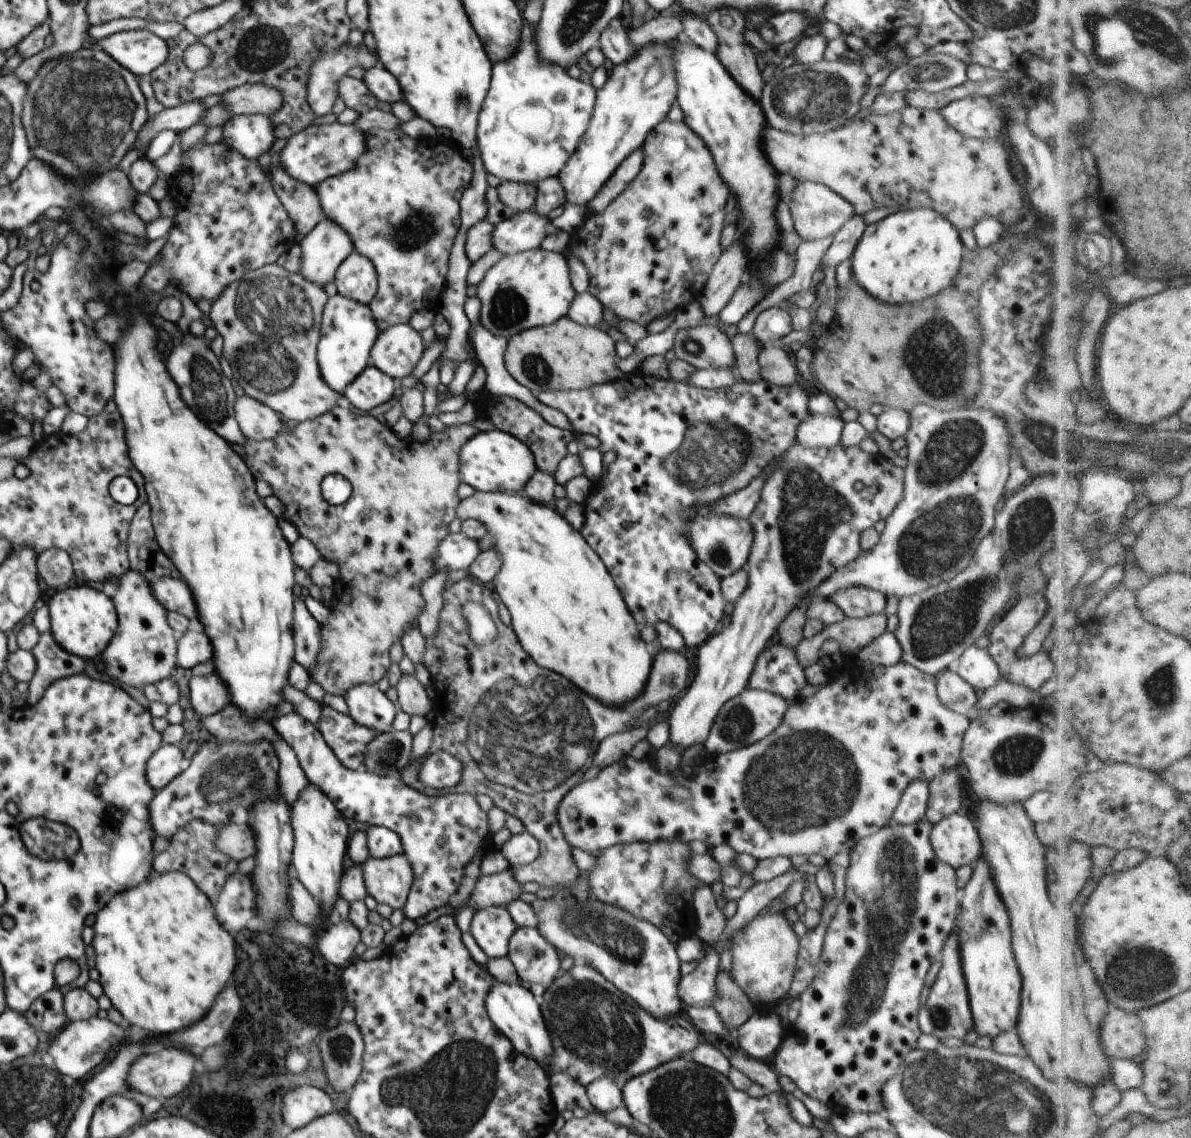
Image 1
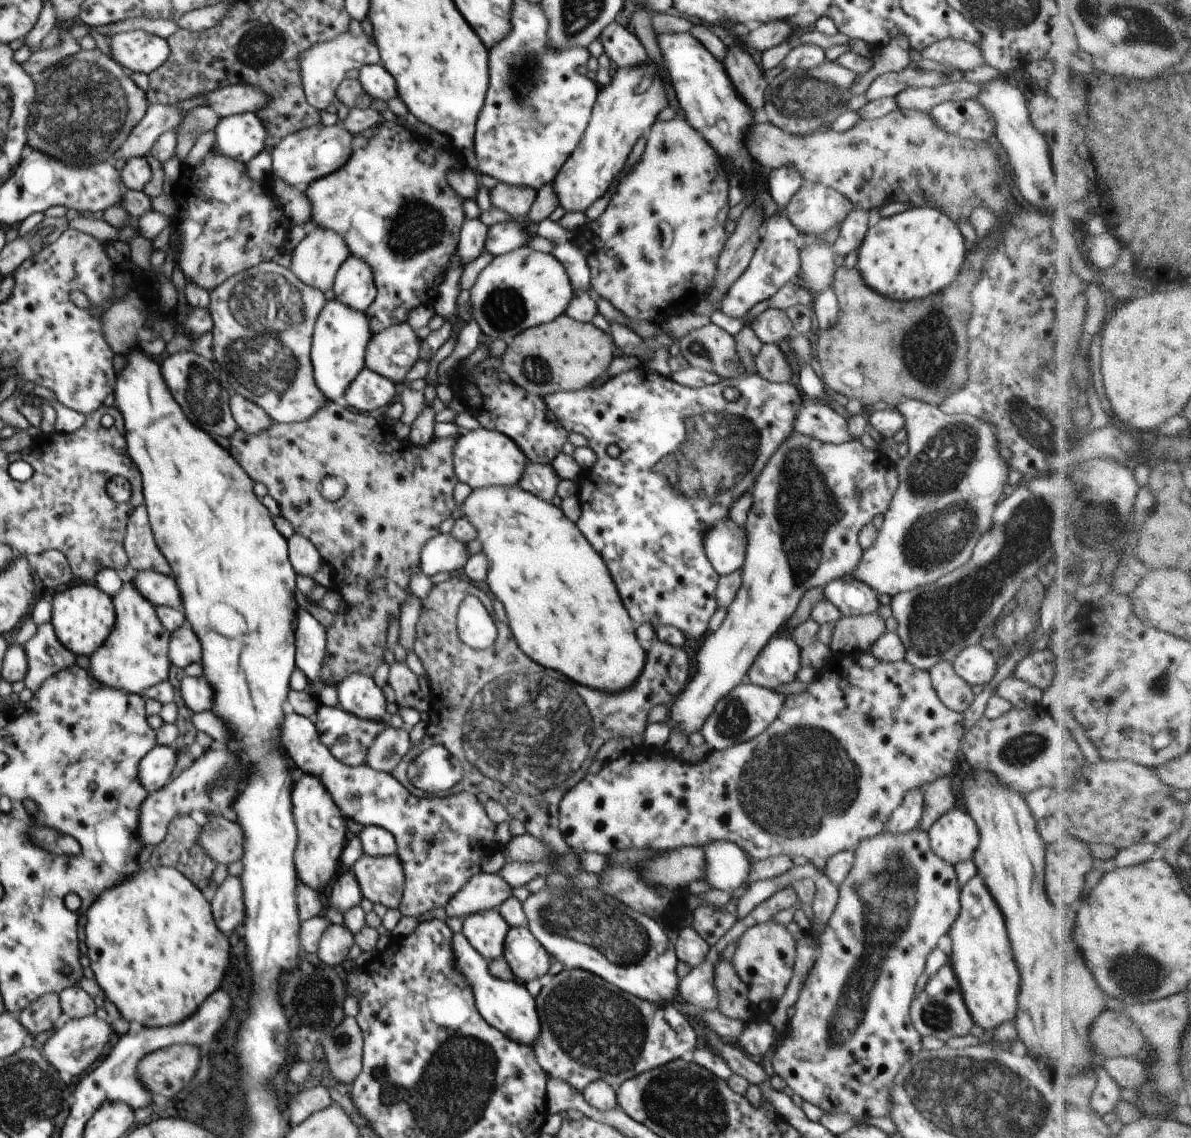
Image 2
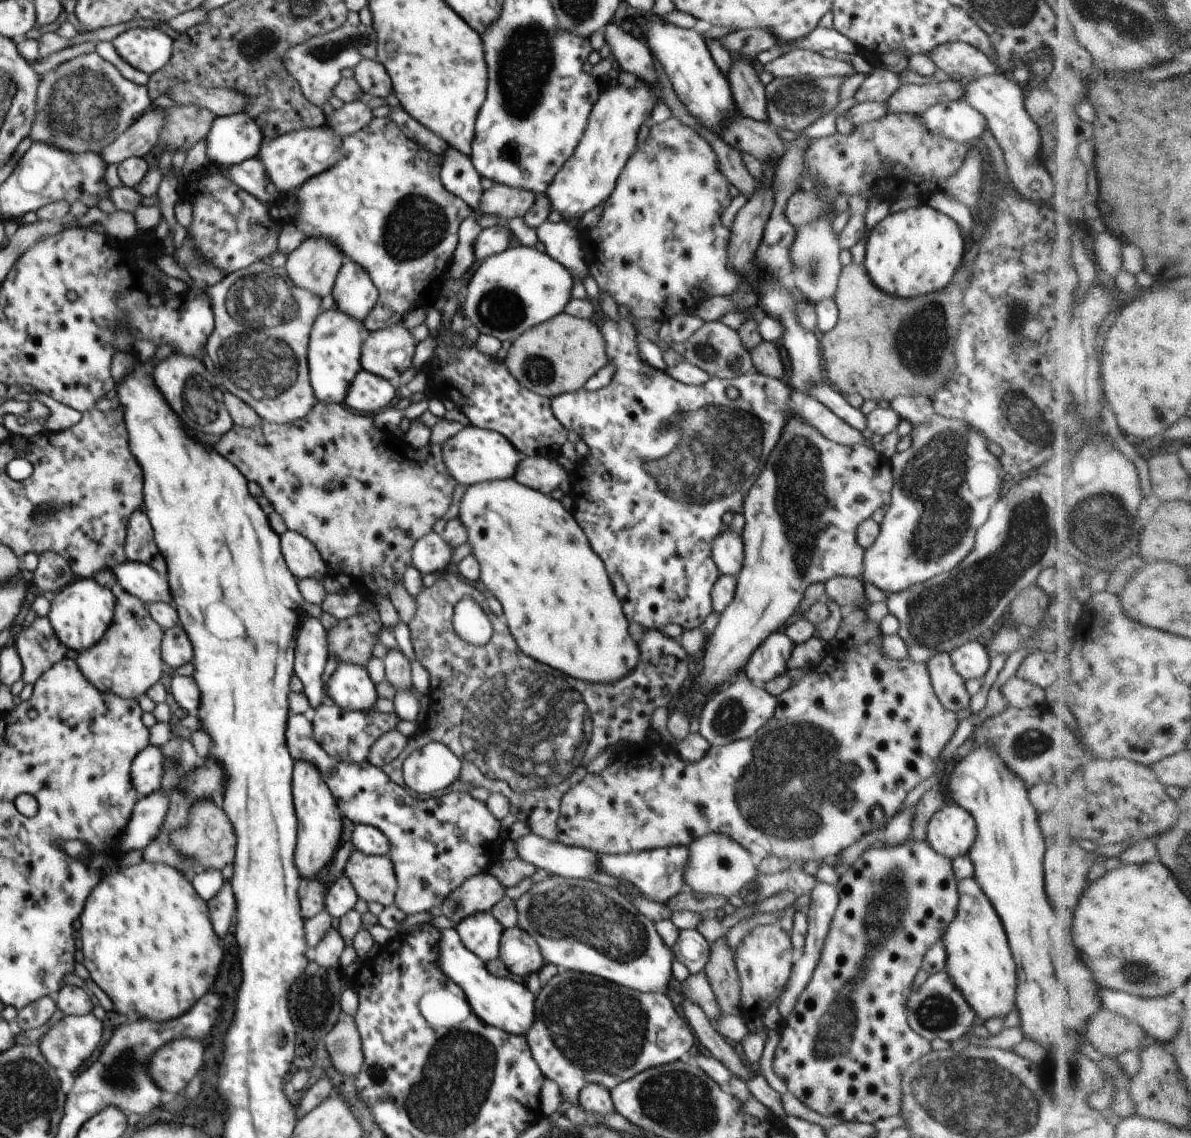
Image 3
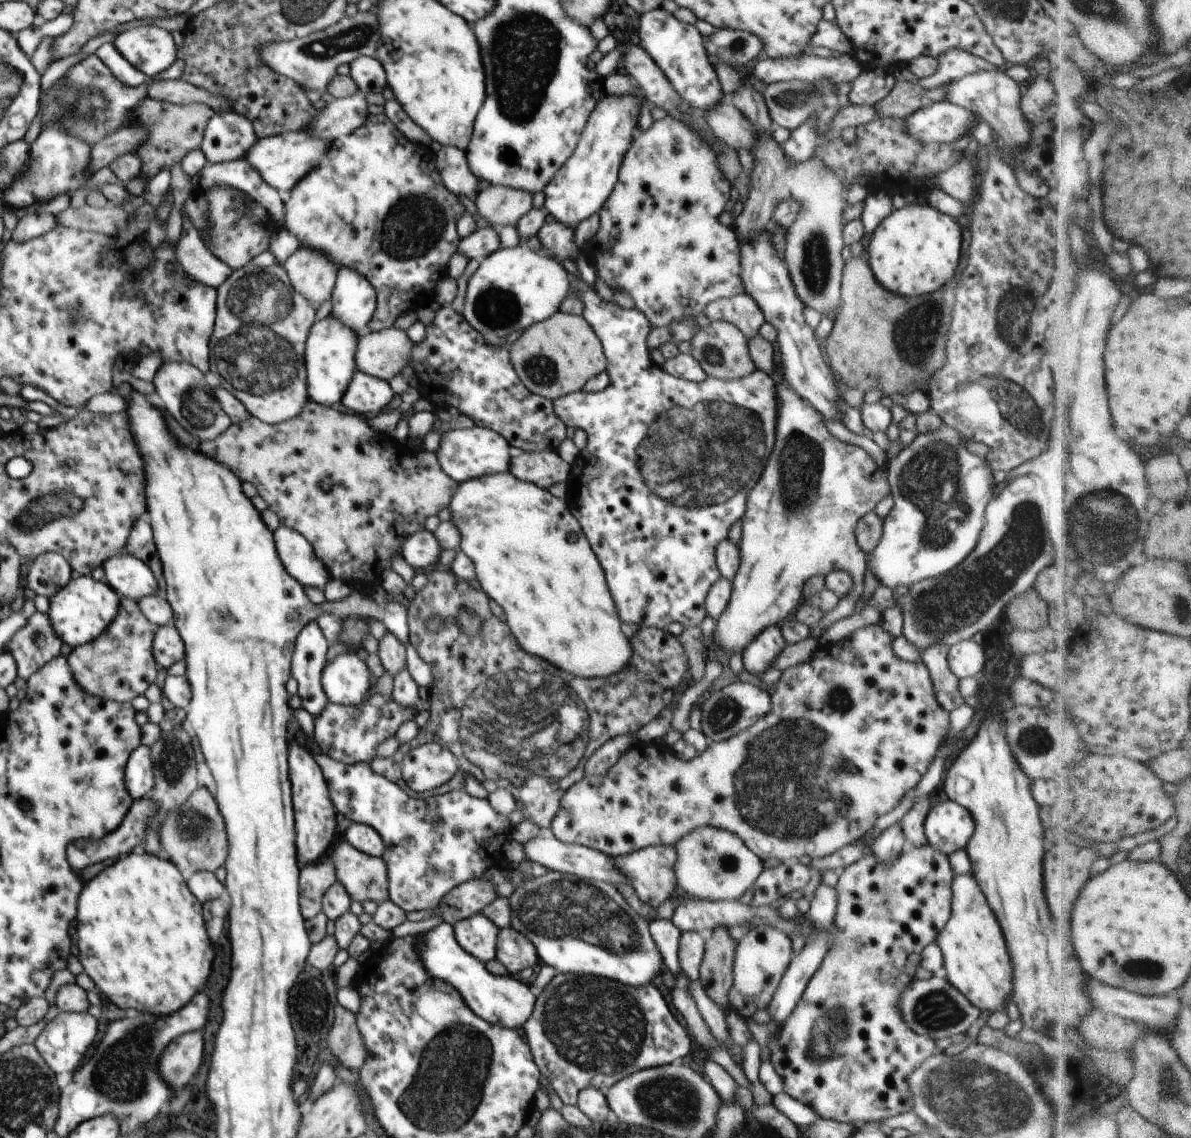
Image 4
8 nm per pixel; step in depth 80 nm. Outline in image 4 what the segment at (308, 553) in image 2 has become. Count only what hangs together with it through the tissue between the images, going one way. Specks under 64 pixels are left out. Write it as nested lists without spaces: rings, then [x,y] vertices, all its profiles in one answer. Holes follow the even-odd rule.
[[[282,524],[273,535],[279,559],[288,574],[303,587],[324,590],[332,578],[327,566],[316,556],[311,542],[297,530]]]

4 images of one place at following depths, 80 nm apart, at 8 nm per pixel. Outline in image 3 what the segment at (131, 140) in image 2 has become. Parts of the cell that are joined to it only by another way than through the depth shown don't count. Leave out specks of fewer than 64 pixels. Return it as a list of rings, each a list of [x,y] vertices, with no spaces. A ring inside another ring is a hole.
[[[151,104],[126,132],[103,148],[100,156],[108,165],[130,157],[145,158],[159,141],[164,125],[165,110]]]

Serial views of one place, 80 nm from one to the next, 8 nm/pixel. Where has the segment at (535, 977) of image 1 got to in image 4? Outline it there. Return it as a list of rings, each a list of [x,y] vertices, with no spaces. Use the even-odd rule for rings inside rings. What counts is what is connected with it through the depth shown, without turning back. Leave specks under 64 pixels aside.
[[[514,927],[500,929],[497,940],[498,959],[510,975],[518,976],[524,968],[537,969],[540,965],[539,956],[533,942],[518,932]]]

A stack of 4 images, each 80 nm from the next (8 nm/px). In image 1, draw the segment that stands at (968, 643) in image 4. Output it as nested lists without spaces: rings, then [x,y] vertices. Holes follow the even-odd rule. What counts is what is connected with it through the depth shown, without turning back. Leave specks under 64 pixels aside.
[[[969,647],[953,669],[975,690],[989,690],[1001,679],[996,662],[986,649]]]

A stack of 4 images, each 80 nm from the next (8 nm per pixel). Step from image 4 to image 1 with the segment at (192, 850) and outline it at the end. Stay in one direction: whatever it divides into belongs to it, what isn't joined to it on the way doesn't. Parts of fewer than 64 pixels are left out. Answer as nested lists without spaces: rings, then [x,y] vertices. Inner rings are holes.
[[[224,824],[215,828],[218,830],[216,836],[216,850],[224,852],[224,856],[228,856],[230,860],[242,861],[248,857],[254,856],[254,832],[252,828],[246,824]]]

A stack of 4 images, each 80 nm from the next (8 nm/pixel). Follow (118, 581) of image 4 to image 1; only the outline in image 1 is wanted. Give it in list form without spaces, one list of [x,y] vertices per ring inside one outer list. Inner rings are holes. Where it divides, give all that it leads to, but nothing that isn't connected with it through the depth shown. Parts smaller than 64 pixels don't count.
[[[166,576],[156,582],[148,582],[152,596],[164,606],[167,611],[178,612],[195,623],[198,619],[196,602],[192,600],[192,592],[182,579]]]

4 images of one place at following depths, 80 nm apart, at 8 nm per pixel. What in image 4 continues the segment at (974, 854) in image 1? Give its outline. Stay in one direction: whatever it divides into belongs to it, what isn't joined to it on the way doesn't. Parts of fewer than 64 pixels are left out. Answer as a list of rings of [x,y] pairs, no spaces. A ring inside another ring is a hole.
[[[949,799],[930,809],[924,828],[927,842],[932,848],[950,855],[965,850],[974,834],[975,824],[970,811]]]

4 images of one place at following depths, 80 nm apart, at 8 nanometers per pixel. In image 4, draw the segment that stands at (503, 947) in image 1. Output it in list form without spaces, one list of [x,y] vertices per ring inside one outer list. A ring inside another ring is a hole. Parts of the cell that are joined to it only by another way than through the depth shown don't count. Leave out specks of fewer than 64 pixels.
[[[478,913],[453,926],[458,944],[483,963],[496,959],[500,929],[487,916]]]

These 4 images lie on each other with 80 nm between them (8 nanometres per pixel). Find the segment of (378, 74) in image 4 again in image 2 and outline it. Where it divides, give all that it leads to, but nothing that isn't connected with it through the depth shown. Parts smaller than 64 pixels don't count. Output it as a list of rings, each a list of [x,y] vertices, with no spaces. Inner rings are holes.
[[[382,64],[362,67],[358,80],[365,92],[372,98],[380,98],[380,100],[388,102],[388,100],[398,97],[396,81]]]

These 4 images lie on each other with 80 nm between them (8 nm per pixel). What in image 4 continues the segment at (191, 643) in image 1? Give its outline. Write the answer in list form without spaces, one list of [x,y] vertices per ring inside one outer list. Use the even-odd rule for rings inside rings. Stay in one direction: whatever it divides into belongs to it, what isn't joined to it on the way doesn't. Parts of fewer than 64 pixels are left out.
[[[173,623],[157,627],[153,640],[153,655],[158,667],[165,669],[185,659],[185,642]]]

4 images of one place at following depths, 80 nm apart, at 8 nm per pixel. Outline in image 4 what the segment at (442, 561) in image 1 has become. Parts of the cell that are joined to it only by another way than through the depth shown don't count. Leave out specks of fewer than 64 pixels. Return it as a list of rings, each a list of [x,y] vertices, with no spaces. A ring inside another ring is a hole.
[[[422,531],[409,536],[403,544],[402,558],[414,569],[420,570],[430,564],[437,564],[438,556],[444,550],[432,531]]]

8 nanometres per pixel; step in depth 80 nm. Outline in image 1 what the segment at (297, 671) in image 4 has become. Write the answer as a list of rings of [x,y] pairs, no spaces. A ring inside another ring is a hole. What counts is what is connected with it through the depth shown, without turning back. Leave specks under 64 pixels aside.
[[[296,598],[294,602],[294,644],[295,661],[304,666],[309,674],[316,668],[316,656],[322,648],[321,625],[308,612],[304,600]]]

